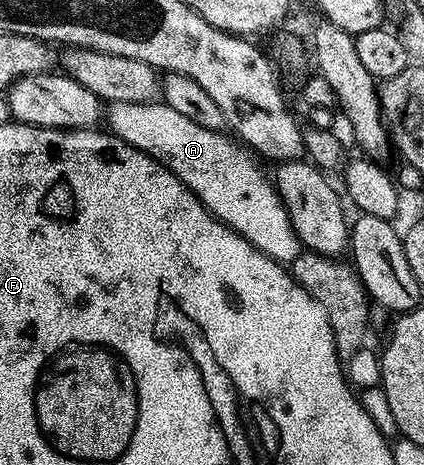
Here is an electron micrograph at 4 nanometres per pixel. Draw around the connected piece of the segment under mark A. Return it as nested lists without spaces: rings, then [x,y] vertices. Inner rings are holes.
[[[160,100],[142,104],[111,103],[106,110],[106,122],[107,118],[111,133],[170,168],[218,221],[225,222],[254,244],[254,248],[281,264],[291,264],[302,253],[300,238],[290,224],[273,179],[264,175],[263,168],[255,162],[257,159],[239,141],[231,142],[227,133],[186,120],[182,112],[174,112],[174,108]]]

